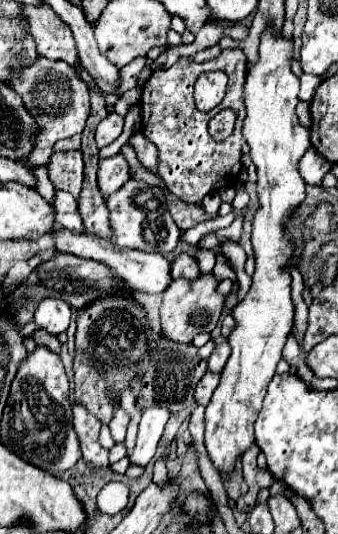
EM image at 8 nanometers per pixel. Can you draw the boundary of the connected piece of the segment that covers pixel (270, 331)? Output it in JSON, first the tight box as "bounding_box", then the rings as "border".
{"bounding_box":[205,24,311,480],"border":[[[267,24],[259,42],[259,60],[247,70],[243,84],[243,100],[247,110],[243,120],[243,136],[251,148],[251,160],[257,166],[257,192],[261,200],[251,234],[255,250],[255,274],[245,300],[233,310],[237,320],[237,326],[229,336],[233,352],[205,410],[205,448],[215,470],[225,474],[227,480],[231,478],[235,462],[243,456],[243,452],[255,446],[255,416],[263,406],[267,384],[271,382],[271,376],[275,376],[285,340],[293,326],[295,308],[291,300],[291,276],[283,270],[291,264],[289,258],[293,256],[293,246],[283,230],[283,222],[305,196],[305,180],[299,176],[297,162],[311,146],[309,130],[299,124],[295,114],[295,106],[299,102],[299,78],[291,70],[293,60],[293,38],[285,38],[281,32],[275,32],[273,24]]]}

